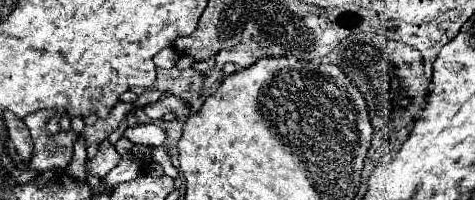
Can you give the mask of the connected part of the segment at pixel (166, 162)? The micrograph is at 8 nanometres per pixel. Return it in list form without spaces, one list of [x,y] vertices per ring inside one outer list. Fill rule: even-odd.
[[[164,146],[152,148],[152,162],[160,164],[162,170],[164,170],[164,174],[168,174],[168,176],[172,176],[172,178],[178,178],[178,170],[174,168],[174,164],[172,164],[172,160],[170,160],[168,148],[164,148]]]

